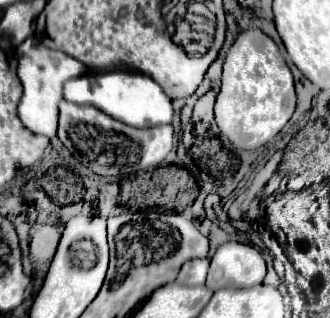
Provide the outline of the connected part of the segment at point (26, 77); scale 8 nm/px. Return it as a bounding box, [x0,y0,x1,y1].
[16,37,86,137]

